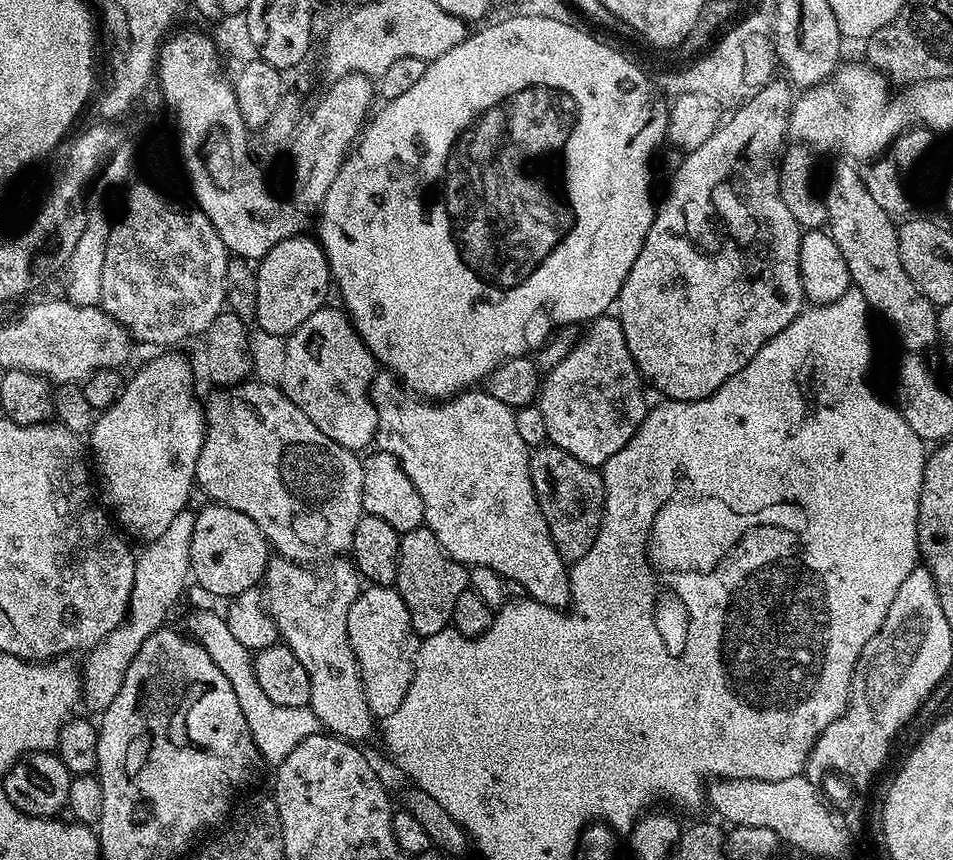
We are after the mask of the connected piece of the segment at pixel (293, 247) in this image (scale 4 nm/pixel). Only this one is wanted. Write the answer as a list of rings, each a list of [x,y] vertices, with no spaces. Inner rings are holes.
[[[294,234],[288,239],[283,239],[282,242],[278,242],[278,245],[268,251],[263,259],[257,263],[255,269],[257,304],[255,312],[256,319],[254,321],[257,329],[270,335],[286,338],[306,318],[310,318],[315,310],[325,305],[328,290],[330,292],[332,288],[328,259],[326,259],[325,252],[322,250],[319,241],[315,237],[309,236]]]

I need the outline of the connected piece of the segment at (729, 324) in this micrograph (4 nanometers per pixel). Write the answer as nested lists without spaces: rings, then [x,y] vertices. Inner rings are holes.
[[[771,79],[749,101],[733,111],[723,123],[717,126],[714,134],[710,134],[710,138],[706,138],[706,142],[702,142],[702,146],[698,146],[685,155],[682,170],[671,173],[672,185],[669,186],[664,201],[661,204],[659,201],[652,217],[650,230],[642,242],[642,250],[638,254],[638,258],[634,258],[634,266],[630,266],[630,274],[626,274],[626,282],[622,282],[622,290],[618,297],[618,309],[620,308],[618,319],[622,326],[622,334],[626,334],[626,346],[634,358],[636,369],[640,372],[641,377],[647,383],[649,380],[661,392],[661,397],[669,400],[701,400],[714,394],[714,390],[718,390],[718,386],[722,386],[731,376],[738,374],[738,370],[742,370],[742,366],[746,366],[746,362],[750,362],[750,358],[754,358],[754,354],[766,341],[774,338],[774,334],[786,330],[786,326],[790,326],[790,322],[805,307],[806,301],[800,277],[802,229],[794,218],[794,214],[790,214],[786,202],[782,202],[778,163],[786,144],[784,136],[786,140],[786,135],[789,133],[788,114],[793,99],[794,88],[787,79]]]

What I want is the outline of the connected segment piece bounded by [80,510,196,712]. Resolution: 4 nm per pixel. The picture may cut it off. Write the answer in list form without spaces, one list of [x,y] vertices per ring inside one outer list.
[[[185,510],[170,522],[170,526],[158,538],[147,541],[144,549],[136,556],[134,566],[134,586],[128,603],[128,614],[124,621],[101,640],[95,648],[89,649],[85,662],[81,665],[81,701],[94,712],[103,711],[114,700],[122,688],[122,681],[130,662],[141,649],[141,644],[157,631],[165,627],[172,607],[185,595],[190,580],[190,537],[194,534],[196,512]]]

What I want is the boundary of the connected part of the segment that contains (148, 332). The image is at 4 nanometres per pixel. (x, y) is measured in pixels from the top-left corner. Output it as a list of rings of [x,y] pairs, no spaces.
[[[195,206],[187,207],[180,208],[177,212],[164,212],[161,216],[132,216],[129,220],[122,221],[120,225],[117,223],[111,229],[108,245],[105,248],[105,262],[102,264],[99,307],[103,308],[106,314],[113,316],[128,331],[128,335],[133,341],[141,340],[144,344],[176,346],[179,340],[188,340],[191,336],[196,335],[199,337],[207,332],[210,322],[214,322],[216,315],[225,307],[224,279],[230,259],[228,247],[222,242],[222,238],[218,238],[218,230],[214,230],[214,226],[210,222],[210,218],[206,218],[206,214],[202,214]]]

